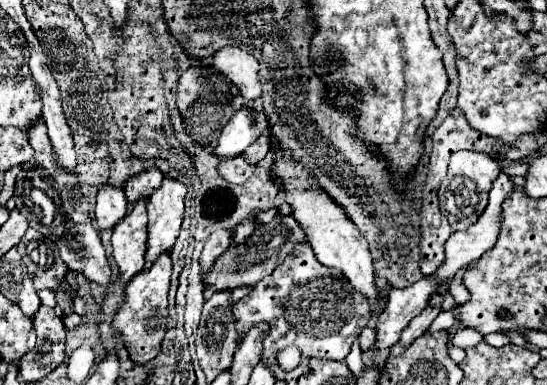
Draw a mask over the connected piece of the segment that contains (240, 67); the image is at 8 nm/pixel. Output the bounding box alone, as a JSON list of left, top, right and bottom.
[212,46,262,102]

